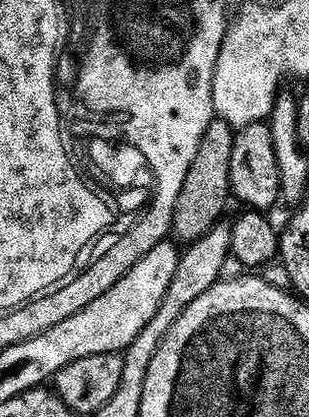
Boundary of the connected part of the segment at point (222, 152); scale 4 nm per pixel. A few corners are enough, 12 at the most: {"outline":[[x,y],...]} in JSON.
{"outline":[[234,132],[200,143],[172,223],[196,241],[222,222]]}

